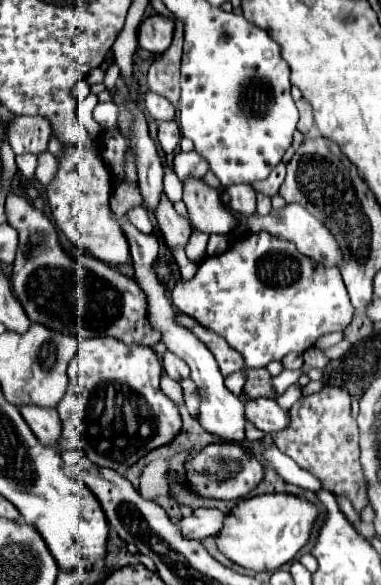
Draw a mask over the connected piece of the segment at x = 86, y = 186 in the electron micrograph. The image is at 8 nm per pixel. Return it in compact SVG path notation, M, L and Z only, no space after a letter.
M88 146L64 148L56 180L48 188L48 204L56 226L82 250L110 266L126 266L130 262L128 242L120 230L120 222L110 218L110 176L106 166Z

